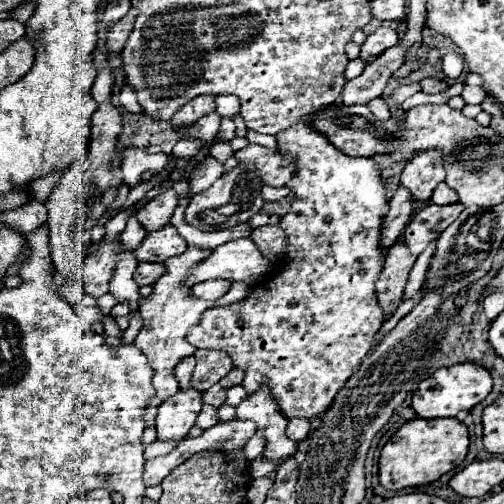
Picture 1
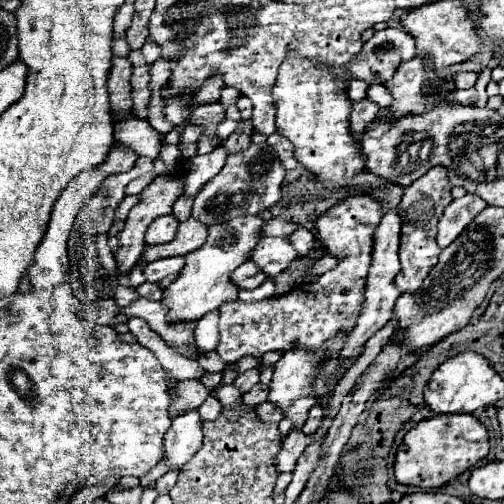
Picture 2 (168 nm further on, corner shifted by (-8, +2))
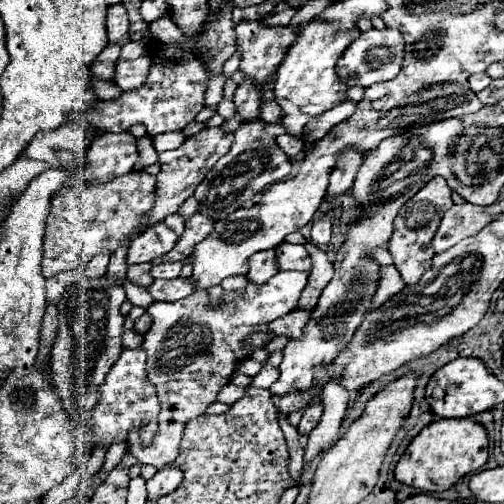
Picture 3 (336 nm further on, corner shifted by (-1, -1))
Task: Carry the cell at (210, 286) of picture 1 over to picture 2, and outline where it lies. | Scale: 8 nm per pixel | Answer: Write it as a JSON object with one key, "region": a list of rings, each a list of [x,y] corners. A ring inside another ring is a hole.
{"region":[[[244,262],[232,274],[232,282],[238,288],[246,288],[246,290],[258,288],[266,278],[268,276],[264,276],[264,272],[260,272],[260,268],[256,268],[256,264],[252,264],[252,262]]]}

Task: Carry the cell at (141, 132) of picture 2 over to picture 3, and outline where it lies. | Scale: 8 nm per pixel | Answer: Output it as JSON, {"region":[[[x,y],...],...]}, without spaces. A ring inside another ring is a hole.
{"region":[[[91,79],[91,87],[101,101],[117,101],[123,93],[115,83],[101,83],[101,79]]]}

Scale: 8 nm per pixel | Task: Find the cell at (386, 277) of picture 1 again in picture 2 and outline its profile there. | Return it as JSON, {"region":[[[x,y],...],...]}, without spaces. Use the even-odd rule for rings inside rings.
{"region":[[[442,166],[432,168],[428,174],[424,174],[422,178],[418,178],[412,186],[404,190],[402,202],[398,204],[398,214],[402,218],[402,232],[400,232],[402,270],[396,276],[396,286],[402,292],[408,292],[408,290],[414,292],[416,288],[420,288],[422,280],[428,276],[432,266],[436,266],[436,260],[440,254],[440,246],[436,244],[436,224],[440,216],[444,214],[444,208],[452,202],[450,190],[452,190],[452,184],[448,180],[446,168]]]}

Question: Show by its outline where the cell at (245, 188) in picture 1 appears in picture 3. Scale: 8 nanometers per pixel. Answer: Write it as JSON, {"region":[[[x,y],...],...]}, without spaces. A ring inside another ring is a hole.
{"region":[[[261,119],[257,123],[243,123],[233,133],[233,147],[213,165],[213,169],[205,175],[193,193],[193,197],[199,201],[199,213],[221,221],[239,209],[243,201],[263,193],[271,183],[283,181],[287,175],[291,175],[291,159],[277,147],[277,143],[271,143],[275,137],[267,135],[263,125],[265,123]]]}

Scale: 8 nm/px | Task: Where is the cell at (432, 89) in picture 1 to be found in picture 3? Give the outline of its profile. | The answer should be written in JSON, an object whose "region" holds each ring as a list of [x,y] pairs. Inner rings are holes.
{"region":[[[477,73],[477,75],[471,75],[471,77],[469,77],[469,87],[471,87],[471,91],[475,91],[475,93],[479,93],[481,89],[485,89],[489,83],[491,83],[491,79],[489,79],[485,73]]]}

